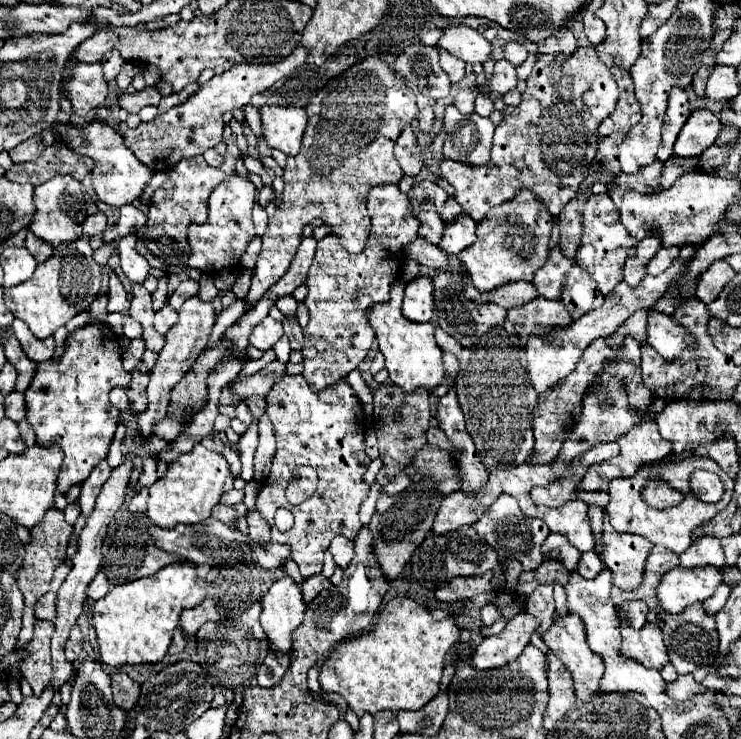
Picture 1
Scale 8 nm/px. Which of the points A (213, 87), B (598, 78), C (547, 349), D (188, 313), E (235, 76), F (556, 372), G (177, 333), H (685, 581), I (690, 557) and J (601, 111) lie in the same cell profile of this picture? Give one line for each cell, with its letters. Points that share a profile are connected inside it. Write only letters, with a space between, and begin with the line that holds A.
A E
B J
C F
D G
H
I

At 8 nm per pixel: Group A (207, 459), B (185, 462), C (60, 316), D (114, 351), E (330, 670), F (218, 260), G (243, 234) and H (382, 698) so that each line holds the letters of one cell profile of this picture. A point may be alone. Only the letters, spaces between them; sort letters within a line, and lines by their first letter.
A B
C
D
E H
F G

